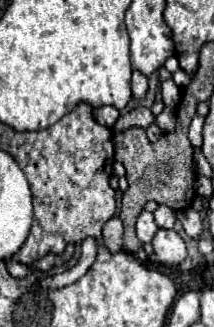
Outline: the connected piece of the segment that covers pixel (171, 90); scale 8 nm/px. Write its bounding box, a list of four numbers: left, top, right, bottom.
[160,78,180,108]

